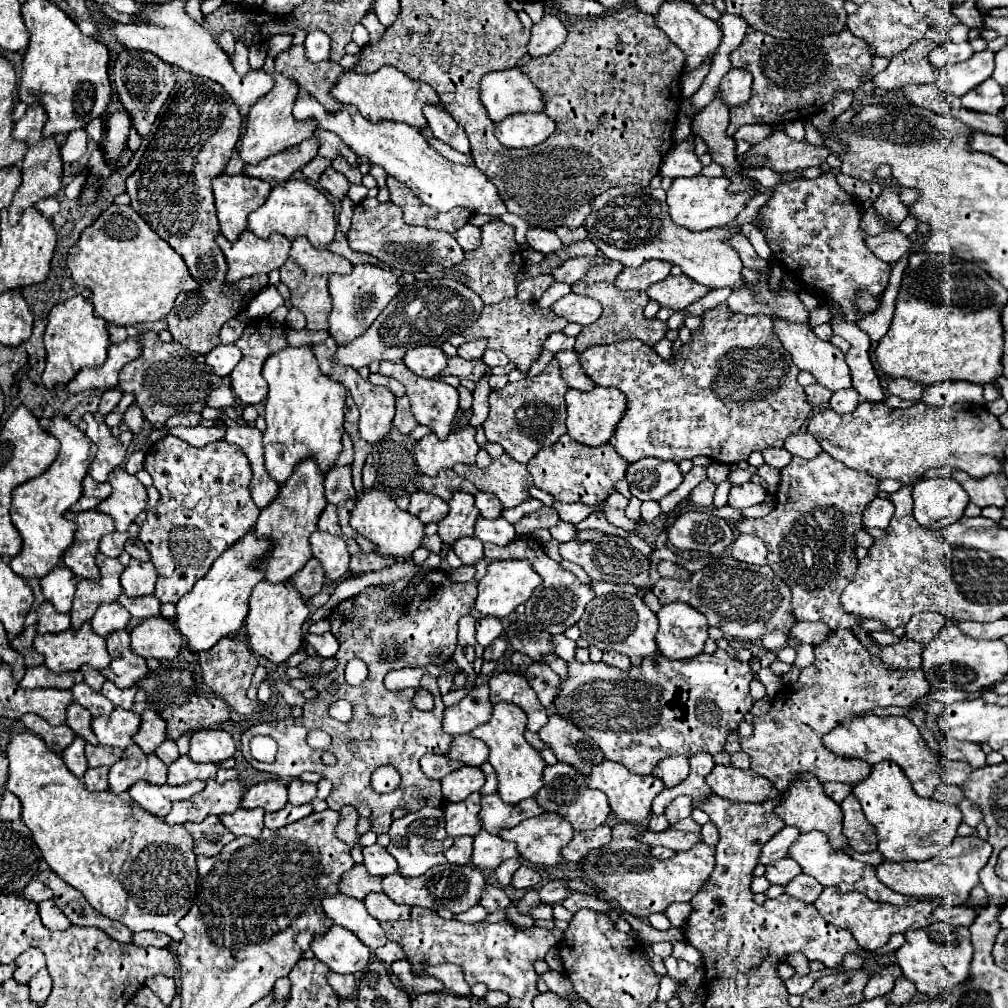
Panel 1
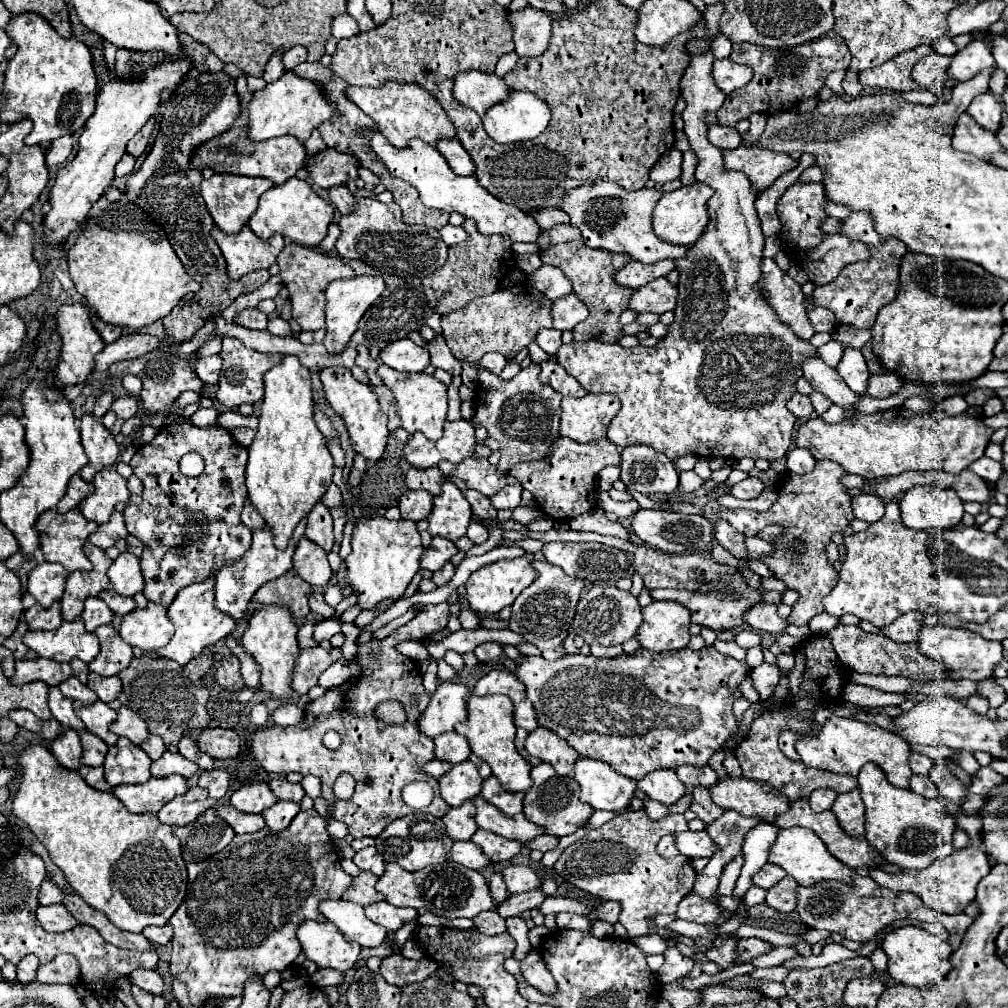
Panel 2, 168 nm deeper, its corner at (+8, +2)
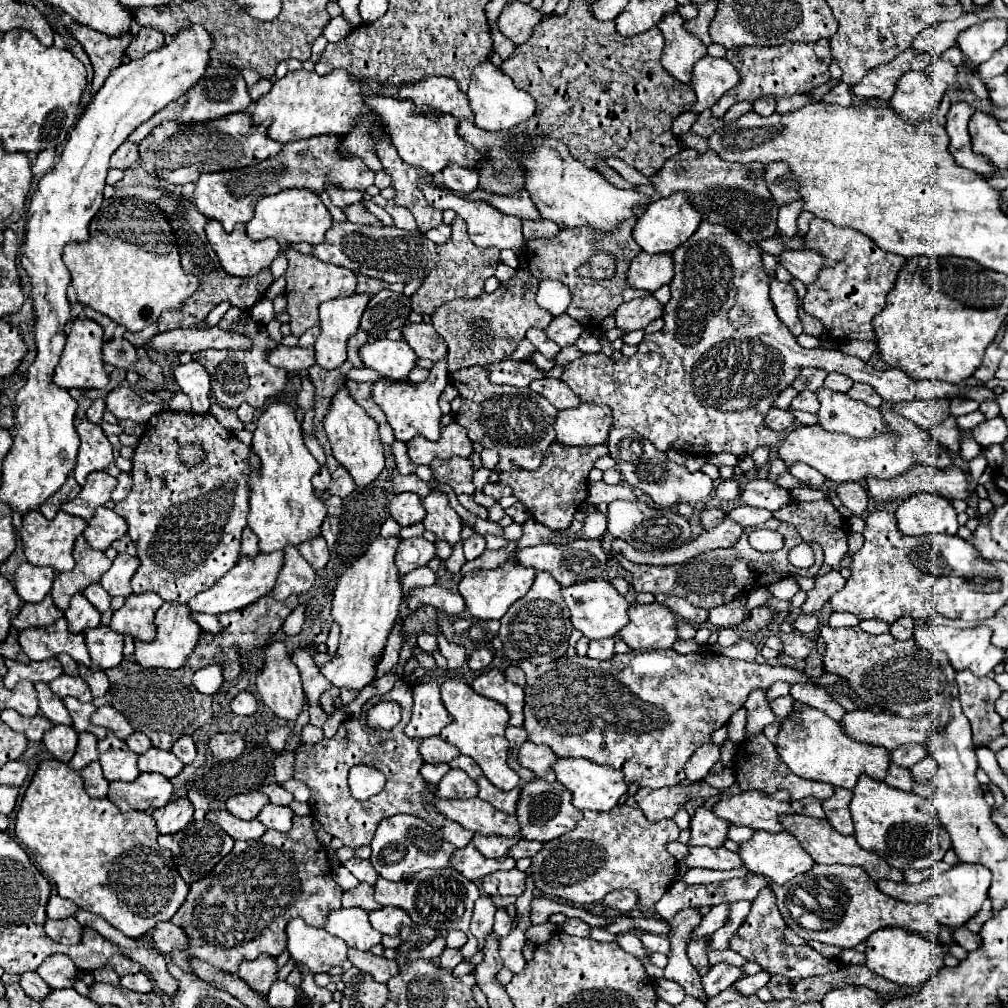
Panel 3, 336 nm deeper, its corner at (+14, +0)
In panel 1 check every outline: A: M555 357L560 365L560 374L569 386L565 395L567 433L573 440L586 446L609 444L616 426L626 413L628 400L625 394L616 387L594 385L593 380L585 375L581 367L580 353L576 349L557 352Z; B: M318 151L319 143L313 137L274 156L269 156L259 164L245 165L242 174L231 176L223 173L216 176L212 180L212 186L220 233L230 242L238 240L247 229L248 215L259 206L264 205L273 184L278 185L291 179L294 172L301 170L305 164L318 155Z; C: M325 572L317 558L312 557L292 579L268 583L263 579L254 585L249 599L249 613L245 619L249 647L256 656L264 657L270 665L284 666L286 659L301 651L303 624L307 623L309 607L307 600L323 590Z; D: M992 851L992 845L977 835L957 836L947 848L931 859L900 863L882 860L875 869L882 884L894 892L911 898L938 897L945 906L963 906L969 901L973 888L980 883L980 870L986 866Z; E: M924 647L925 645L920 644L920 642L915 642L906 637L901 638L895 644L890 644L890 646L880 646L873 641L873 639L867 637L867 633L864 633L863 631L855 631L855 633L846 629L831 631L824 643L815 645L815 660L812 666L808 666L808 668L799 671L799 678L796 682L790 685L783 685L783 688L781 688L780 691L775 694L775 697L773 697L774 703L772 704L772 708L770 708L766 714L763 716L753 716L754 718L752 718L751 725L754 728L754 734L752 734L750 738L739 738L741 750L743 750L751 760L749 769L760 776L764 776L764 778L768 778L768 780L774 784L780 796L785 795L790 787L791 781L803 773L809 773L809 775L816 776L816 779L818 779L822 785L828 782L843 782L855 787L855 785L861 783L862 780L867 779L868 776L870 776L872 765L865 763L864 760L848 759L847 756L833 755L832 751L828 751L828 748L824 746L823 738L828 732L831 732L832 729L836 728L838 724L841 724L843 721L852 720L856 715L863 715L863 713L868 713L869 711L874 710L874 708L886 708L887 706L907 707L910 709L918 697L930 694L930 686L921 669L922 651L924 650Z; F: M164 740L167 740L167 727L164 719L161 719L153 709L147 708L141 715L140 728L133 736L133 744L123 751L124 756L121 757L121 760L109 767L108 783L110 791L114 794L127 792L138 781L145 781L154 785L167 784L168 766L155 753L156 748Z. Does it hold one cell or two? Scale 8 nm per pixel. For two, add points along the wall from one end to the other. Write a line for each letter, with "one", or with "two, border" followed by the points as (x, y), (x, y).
A: two, border (595, 385), (588, 391), (569, 388)
B: two, border (242, 173), (259, 177), (272, 184)
C: two, border (291, 579), (292, 585), (306, 601)
D: one
E: two, border (855, 633), (855, 637), (867, 650), (889, 667), (920, 669)
F: two, border (133, 743), (145, 754), (154, 753)

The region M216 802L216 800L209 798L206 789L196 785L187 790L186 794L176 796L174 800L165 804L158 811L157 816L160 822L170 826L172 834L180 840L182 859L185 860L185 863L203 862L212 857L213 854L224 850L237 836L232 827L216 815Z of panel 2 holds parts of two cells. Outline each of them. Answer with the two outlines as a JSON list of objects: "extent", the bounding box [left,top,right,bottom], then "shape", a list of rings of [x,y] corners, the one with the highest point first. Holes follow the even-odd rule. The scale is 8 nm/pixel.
[{"extent":[157,787,217,826],"shape":[[[202,787],[190,788],[186,794],[176,796],[158,811],[157,816],[167,826],[186,826],[195,822],[200,814],[210,808],[217,808],[216,800],[209,798],[208,792]]]},{"extent":[171,808,237,863],"shape":[[[212,808],[200,814],[192,824],[173,826],[171,830],[180,840],[185,863],[203,862],[224,850],[237,836],[232,827],[219,818]]]}]

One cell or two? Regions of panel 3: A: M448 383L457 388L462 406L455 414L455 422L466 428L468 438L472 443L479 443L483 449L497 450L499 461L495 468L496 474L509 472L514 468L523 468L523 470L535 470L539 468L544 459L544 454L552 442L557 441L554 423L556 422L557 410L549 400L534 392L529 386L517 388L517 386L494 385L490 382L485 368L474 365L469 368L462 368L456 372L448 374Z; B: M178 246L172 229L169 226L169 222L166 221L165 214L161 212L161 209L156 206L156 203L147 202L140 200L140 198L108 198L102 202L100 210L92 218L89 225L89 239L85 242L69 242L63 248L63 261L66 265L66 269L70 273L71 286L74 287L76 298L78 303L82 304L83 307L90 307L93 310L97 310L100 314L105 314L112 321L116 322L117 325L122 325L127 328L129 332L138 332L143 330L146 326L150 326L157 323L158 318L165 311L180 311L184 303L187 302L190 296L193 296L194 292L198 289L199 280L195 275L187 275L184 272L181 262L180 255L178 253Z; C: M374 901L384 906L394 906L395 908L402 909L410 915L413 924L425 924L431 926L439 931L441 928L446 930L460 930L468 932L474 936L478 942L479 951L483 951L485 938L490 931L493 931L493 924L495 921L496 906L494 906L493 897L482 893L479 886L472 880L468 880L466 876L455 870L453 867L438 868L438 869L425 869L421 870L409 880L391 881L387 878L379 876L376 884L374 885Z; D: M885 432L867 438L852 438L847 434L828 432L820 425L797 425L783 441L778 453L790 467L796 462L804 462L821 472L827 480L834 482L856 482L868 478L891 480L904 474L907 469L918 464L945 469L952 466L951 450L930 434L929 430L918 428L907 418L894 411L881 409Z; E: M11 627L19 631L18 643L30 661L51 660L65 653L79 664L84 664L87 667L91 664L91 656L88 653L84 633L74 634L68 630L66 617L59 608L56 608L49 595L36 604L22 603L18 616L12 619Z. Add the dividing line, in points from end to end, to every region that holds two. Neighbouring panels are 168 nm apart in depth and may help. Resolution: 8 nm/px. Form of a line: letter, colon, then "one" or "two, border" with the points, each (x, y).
A: one
B: one
C: two, border (482, 894), (474, 902), (470, 925)
D: one
E: two, border (63, 617), (61, 616), (56, 619), (49, 626), (28, 627), (19, 631)

